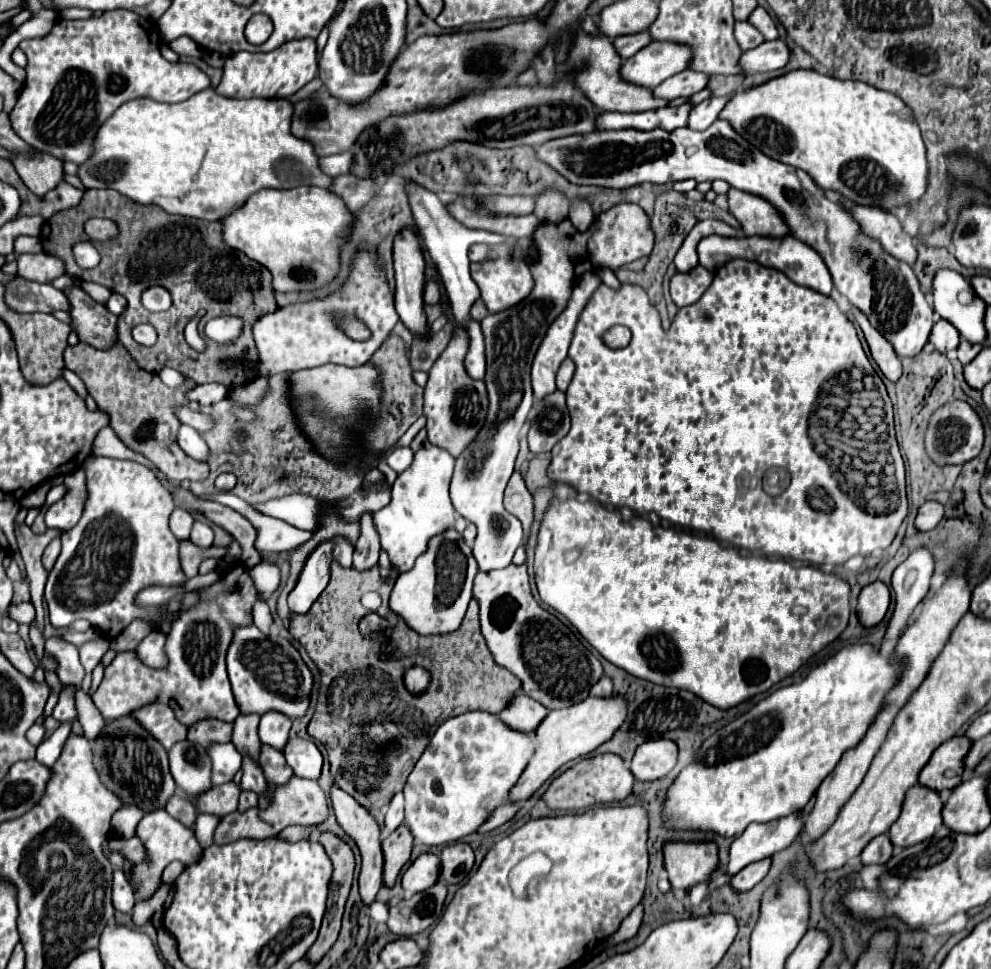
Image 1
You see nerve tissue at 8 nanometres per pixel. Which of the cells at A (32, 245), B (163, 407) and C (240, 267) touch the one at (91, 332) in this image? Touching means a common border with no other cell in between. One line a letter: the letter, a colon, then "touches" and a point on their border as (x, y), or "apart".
A: apart
B: touches (95, 346)
C: touches (117, 329)

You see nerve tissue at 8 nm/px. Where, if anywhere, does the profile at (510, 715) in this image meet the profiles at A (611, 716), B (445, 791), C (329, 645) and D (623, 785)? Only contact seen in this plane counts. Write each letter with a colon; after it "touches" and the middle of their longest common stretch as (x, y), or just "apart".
A: touches (539, 723)
B: touches (511, 728)
C: touches (510, 703)
D: apart

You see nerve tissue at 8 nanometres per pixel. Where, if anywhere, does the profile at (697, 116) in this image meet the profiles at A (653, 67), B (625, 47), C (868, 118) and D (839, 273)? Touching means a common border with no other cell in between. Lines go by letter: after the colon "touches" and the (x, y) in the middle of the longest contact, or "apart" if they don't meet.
A: apart
B: apart
C: touches (723, 107)
D: touches (701, 130)

